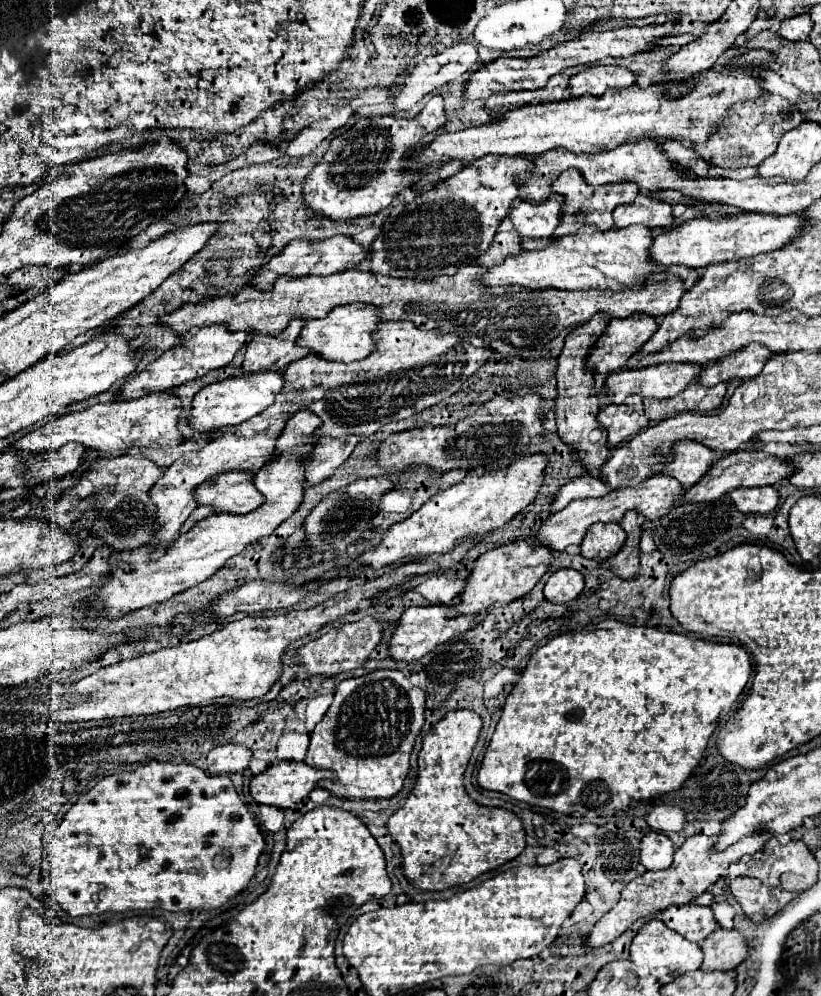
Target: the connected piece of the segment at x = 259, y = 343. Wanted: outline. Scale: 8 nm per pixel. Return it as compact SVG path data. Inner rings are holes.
M296 321L288 323L288 329L280 333L280 337L260 337L254 335L250 339L250 345L246 347L246 357L244 357L244 373L256 373L256 371L266 371L266 369L276 369L284 371L286 365L292 361L298 361L310 353L310 349L304 349L296 345L296 339L302 331L306 321Z

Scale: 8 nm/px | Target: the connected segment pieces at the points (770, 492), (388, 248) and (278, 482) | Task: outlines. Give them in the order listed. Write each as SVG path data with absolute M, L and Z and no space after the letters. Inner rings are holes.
M774 487L736 489L730 497L742 513L770 513L778 505L778 491Z
M480 157L466 165L460 173L438 183L430 191L422 191L412 203L406 203L398 215L390 215L382 225L382 233L372 245L374 267L372 271L390 277L408 277L416 281L426 281L440 275L454 275L458 267L472 265L480 255L486 253L492 243L500 221L508 215L510 203L518 197L518 181L514 179L520 171L532 169L532 159L526 157Z
M300 409L300 413L288 419L284 433L278 437L276 457L268 461L254 477L254 487L266 499L258 509L246 515L222 515L222 513L208 515L206 519L198 521L188 533L180 535L168 547L168 553L158 561L148 559L146 547L128 553L114 553L112 579L106 581L106 585L94 595L94 599L90 599L92 609L104 611L108 617L118 617L126 611L170 599L172 595L212 577L220 567L224 567L228 559L232 559L234 555L242 553L248 545L252 545L252 541L272 535L272 531L282 521L286 521L304 499L306 463L312 455L312 447L316 447L316 443L320 441L320 437L316 437L316 429L320 429L320 417L310 409ZM118 561L128 561L132 565L132 571L126 573L120 567L116 567Z

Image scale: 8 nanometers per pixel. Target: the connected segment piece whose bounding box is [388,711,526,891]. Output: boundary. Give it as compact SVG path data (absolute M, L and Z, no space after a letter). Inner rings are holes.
M450 711L432 727L418 753L416 785L404 807L388 819L388 831L402 849L404 875L416 889L442 891L460 887L512 861L526 847L522 821L512 811L484 807L464 789L464 771L480 731L482 717L474 711Z

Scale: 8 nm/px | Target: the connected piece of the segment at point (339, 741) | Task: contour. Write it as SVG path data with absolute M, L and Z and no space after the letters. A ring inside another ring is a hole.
M376 669L362 677L344 679L338 683L334 701L326 711L324 719L310 733L310 747L304 763L318 769L330 769L336 773L334 779L322 779L318 785L344 799L390 799L394 797L410 771L410 753L414 741L424 725L424 691L412 687L410 679L398 669Z

